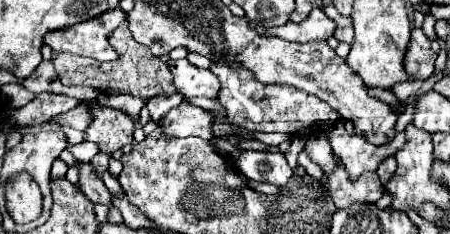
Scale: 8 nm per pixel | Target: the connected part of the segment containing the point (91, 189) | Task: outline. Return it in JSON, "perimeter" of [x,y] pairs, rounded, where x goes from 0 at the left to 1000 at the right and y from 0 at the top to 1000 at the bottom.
{"perimeter":[[[180,697],[180,739],[176,739],[176,808],[189,825],[189,842],[198,842],[207,868],[229,868],[238,885],[247,885],[247,825],[233,799],[233,782],[207,739],[202,697]]]}

